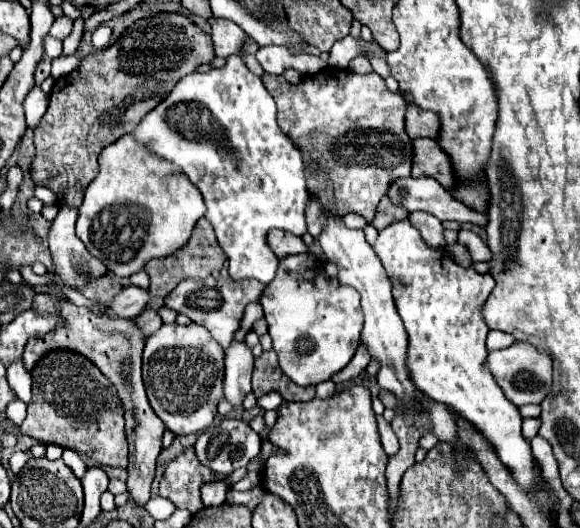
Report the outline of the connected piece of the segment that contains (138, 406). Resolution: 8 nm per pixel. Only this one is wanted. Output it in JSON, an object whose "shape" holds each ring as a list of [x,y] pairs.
{"shape":[[[37,295],[35,297],[35,311],[39,313],[53,313],[61,311],[65,317],[65,327],[59,327],[51,335],[43,339],[31,339],[25,347],[23,353],[23,367],[31,373],[37,359],[41,355],[47,355],[49,351],[57,349],[67,349],[67,351],[77,351],[85,355],[93,365],[101,369],[109,377],[109,381],[117,387],[121,403],[125,407],[125,427],[127,427],[127,441],[129,441],[129,479],[127,479],[127,489],[131,493],[131,499],[141,505],[151,499],[151,483],[155,475],[155,461],[161,451],[161,437],[165,431],[165,425],[161,419],[151,411],[151,405],[145,395],[145,387],[141,381],[141,353],[143,353],[143,335],[141,331],[133,325],[131,319],[121,319],[121,317],[105,317],[105,315],[95,315],[87,307],[77,307],[73,303],[55,303],[49,295]]]}

